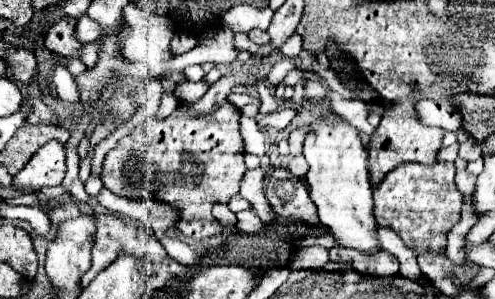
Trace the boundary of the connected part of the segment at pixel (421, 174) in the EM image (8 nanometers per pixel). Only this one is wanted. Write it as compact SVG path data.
M436 160L434 164L416 164L406 162L396 166L380 184L374 186L374 218L378 226L392 228L406 244L414 244L414 252L444 252L446 238L444 232L448 232L458 220L460 220L460 208L462 208L462 196L460 190L454 184L454 164Z

